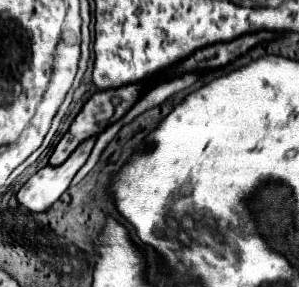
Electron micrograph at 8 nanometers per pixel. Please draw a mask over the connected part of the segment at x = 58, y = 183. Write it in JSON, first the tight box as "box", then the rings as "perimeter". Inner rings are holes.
{"box":[16,137,96,213],"perimeter":[[[88,137],[74,149],[74,153],[62,165],[58,165],[58,167],[46,165],[34,177],[30,177],[16,195],[20,205],[24,205],[26,209],[30,209],[34,213],[42,213],[54,201],[58,201],[60,195],[68,189],[68,185],[74,179],[74,175],[78,173],[78,169],[86,163],[94,143],[96,143],[96,137]]]}

